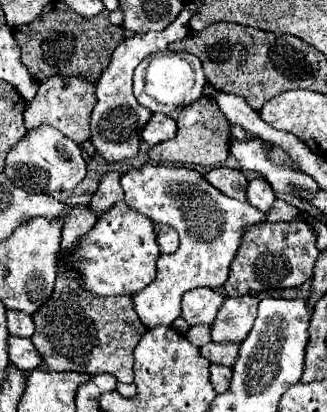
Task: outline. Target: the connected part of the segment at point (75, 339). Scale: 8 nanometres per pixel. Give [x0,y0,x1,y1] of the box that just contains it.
[33,270,145,382]

